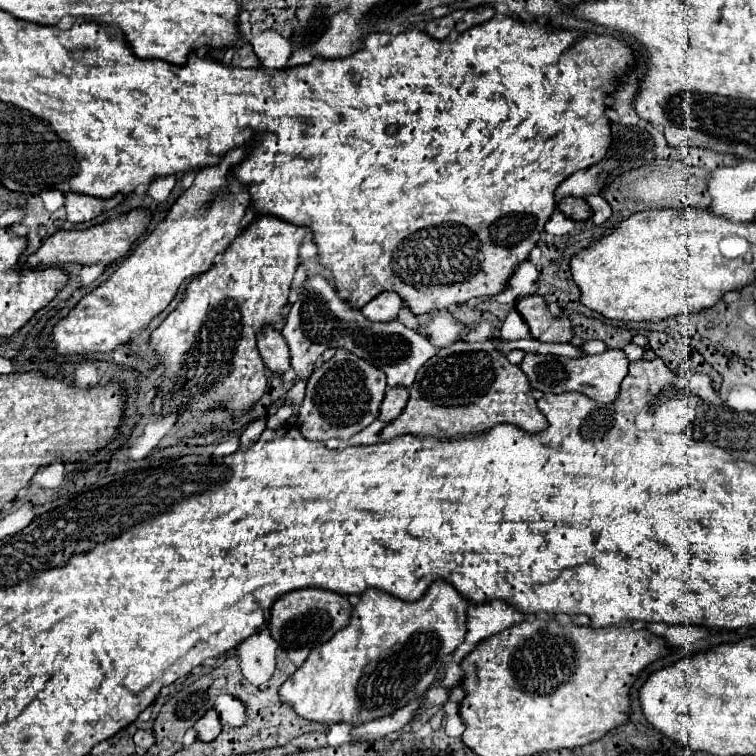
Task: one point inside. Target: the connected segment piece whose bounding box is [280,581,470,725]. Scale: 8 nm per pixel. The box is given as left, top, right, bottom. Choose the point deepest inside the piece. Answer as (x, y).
(390, 651)

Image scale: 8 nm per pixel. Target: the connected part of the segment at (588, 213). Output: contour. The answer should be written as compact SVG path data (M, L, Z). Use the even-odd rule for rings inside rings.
M566 197L566 199L562 199L558 203L558 209L566 217L570 217L574 221L586 221L586 219L592 217L592 209L590 209L588 201L586 199L580 199L580 197Z

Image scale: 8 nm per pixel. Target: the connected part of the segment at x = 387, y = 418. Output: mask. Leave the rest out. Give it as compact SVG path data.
M404 387L388 389L386 397L384 397L382 405L380 405L378 419L382 423L390 423L392 419L396 419L402 413L402 409L406 407L406 401L408 401L408 389L404 389Z

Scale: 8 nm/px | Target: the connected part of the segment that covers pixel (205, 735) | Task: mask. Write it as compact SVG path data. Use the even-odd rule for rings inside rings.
M210 709L208 715L204 715L202 719L198 719L192 729L196 731L196 735L198 735L200 741L212 741L212 739L216 739L218 733L220 733L220 729L222 729L218 713L214 709Z

